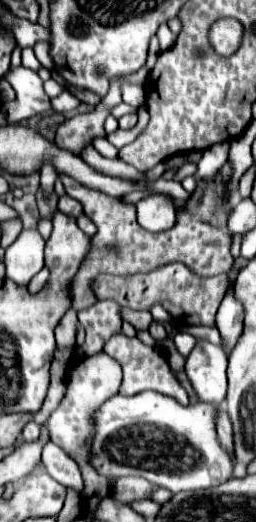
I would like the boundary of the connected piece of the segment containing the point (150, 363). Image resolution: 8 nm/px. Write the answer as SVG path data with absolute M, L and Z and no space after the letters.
M114 335L106 341L104 351L110 357L114 357L120 363L122 371L124 371L124 379L122 379L122 385L120 385L120 395L136 395L136 393L142 393L142 391L150 389L150 391L158 391L162 395L168 395L168 397L176 399L180 405L188 405L186 391L182 389L182 385L172 375L168 359L164 357L164 353L158 351L156 347L144 345L138 337L130 339L126 335Z

